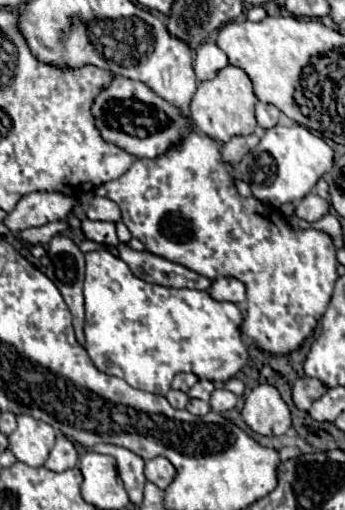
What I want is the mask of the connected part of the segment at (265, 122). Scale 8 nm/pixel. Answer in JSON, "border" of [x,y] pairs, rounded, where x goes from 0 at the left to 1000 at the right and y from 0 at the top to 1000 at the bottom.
{"border":[[[745,198],[745,206],[739,206],[739,229],[745,229],[745,245],[751,245],[751,249],[786,253],[786,249],[797,249],[797,245],[809,241],[814,218],[809,218],[797,206]]]}

